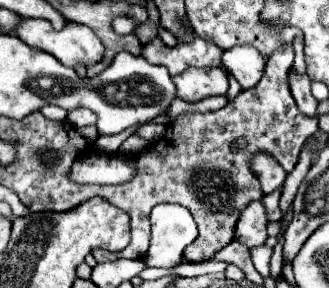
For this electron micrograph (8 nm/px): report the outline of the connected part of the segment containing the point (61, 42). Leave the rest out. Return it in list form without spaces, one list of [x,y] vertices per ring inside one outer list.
[[[24,20],[24,24],[20,24],[20,28],[16,28],[16,34],[26,44],[52,54],[56,60],[60,60],[64,66],[70,66],[70,68],[76,68],[78,64],[84,64],[88,68],[88,66],[100,62],[104,56],[104,46],[102,46],[100,38],[90,28],[84,28],[82,24],[70,22],[68,28],[54,30],[48,24],[48,20]]]

